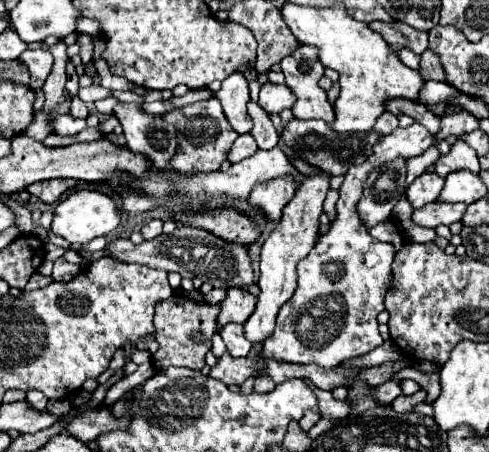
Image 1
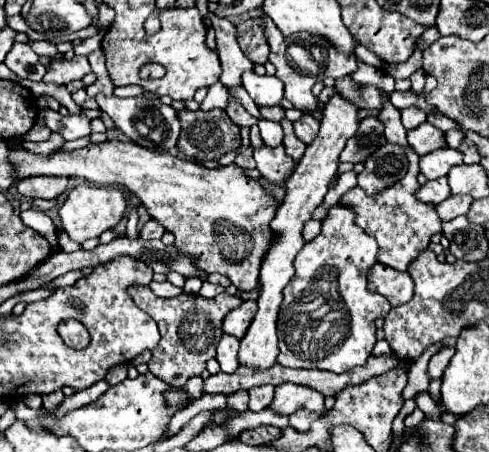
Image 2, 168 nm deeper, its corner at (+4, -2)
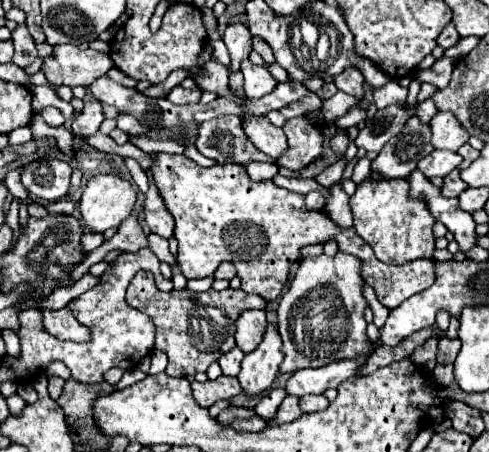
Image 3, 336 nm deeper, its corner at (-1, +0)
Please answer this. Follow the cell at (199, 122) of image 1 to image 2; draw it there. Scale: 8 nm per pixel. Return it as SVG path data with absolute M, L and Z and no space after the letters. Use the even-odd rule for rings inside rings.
M210 109L210 111L178 111L178 119L182 123L182 133L178 139L178 151L192 159L192 161L218 161L228 151L240 147L240 129L230 121L224 109Z

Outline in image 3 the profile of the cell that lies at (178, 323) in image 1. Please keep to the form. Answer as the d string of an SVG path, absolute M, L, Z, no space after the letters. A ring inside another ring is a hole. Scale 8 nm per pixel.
M139 271L129 289L127 303L133 309L139 309L151 317L155 323L155 349L163 351L169 357L169 365L165 369L171 377L189 377L199 371L207 371L211 363L215 363L225 351L235 347L235 321L245 309L265 309L267 301L259 295L243 293L241 289L225 289L225 291L203 291L195 293L189 289L173 289L163 293L157 289L151 273Z

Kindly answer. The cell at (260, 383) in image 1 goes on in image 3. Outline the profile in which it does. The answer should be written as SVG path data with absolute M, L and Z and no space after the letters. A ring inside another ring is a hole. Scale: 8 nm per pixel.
M271 389L271 391L265 393L265 395L261 397L261 401L255 405L255 413L257 413L261 419L265 419L265 421L275 419L275 413L277 413L281 401L285 399L285 395L287 395L285 389Z

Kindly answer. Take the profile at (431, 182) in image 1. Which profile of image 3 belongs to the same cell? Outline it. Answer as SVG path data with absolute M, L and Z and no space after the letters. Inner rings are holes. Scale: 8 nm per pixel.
M459 169L451 171L447 177L445 177L445 183L441 187L443 191L443 197L459 197L461 191L467 189L467 183L459 177Z

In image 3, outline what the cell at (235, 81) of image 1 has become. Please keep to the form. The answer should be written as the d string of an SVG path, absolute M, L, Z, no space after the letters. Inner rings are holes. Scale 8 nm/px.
M235 23L235 25L229 25L225 29L223 41L225 41L225 45L227 45L229 53L231 53L231 63L233 63L231 71L237 71L241 61L249 57L251 49L253 49L251 39L253 39L253 35L249 33L249 29L243 23Z

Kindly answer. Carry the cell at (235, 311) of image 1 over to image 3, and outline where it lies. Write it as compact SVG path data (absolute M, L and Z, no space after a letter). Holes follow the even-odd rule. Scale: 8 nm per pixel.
M249 309L237 319L237 331L235 331L235 341L237 347L243 353L251 353L257 345L259 339L263 339L263 333L267 329L265 321L265 311L259 309Z

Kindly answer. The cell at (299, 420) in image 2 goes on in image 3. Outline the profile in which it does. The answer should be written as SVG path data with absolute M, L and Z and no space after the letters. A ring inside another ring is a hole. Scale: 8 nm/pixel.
M307 395L307 397L301 397L299 405L301 405L301 409L303 409L305 413L315 413L315 411L327 409L329 401L327 401L325 395Z

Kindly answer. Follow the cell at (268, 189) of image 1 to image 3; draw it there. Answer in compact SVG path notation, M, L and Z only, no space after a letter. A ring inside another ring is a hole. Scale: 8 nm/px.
M253 117L243 119L243 131L249 137L249 141L263 153L277 159L287 149L287 137L283 129L275 127L267 117Z

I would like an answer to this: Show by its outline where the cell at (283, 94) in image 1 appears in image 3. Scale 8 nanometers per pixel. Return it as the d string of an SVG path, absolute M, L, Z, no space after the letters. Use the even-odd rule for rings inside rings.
M249 59L243 61L241 73L245 77L245 83L243 83L245 95L249 99L259 99L259 97L271 93L277 85L277 81L273 79L273 75L269 73L269 69L265 65L255 65Z

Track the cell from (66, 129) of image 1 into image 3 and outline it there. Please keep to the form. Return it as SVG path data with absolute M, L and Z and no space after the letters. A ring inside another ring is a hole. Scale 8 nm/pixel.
M85 101L83 111L73 119L71 129L79 135L91 135L99 129L103 121L103 105L99 101Z

